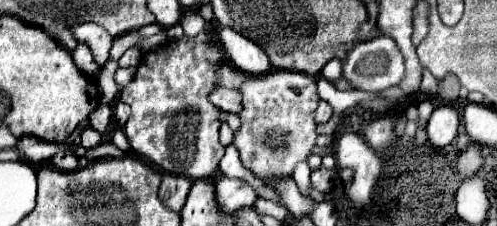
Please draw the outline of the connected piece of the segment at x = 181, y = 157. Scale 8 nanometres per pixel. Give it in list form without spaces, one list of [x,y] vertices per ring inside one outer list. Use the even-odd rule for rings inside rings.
[[[200,34],[196,38],[170,40],[140,60],[134,80],[120,90],[120,100],[132,110],[124,132],[136,154],[148,158],[164,172],[192,180],[210,178],[216,172],[224,146],[218,140],[218,108],[206,96],[214,86],[214,68],[220,58],[220,50],[208,42],[206,34]]]

